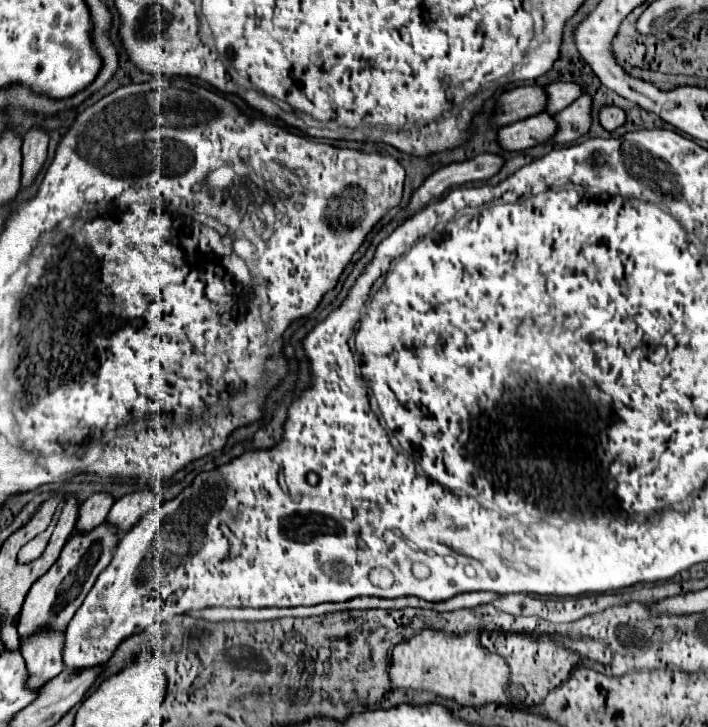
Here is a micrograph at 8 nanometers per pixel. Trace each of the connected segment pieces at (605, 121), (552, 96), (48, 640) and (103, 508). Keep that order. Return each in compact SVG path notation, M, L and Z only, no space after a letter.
M606 106L606 108L600 110L600 124L602 124L608 132L624 126L624 122L626 122L626 112L624 112L624 110L620 110L620 108L616 108L616 106Z
M554 82L554 84L546 86L546 92L548 92L546 112L556 114L556 112L562 112L564 106L568 106L576 98L580 98L586 90L584 90L584 86L574 84L574 82Z
M38 632L24 640L20 652L28 668L28 688L40 690L48 680L64 670L62 646L64 634L58 632Z
M102 492L102 494L90 496L90 498L80 506L78 520L76 520L76 528L74 528L72 534L76 534L76 532L90 532L92 528L100 526L100 524L106 520L106 516L108 516L112 504L114 504L114 500L112 500L110 494L104 494L104 492Z

